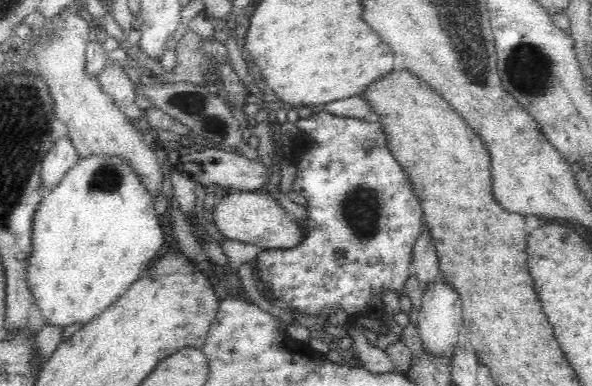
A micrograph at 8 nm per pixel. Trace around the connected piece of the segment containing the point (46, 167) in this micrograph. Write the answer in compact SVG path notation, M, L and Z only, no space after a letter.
M68 133L52 144L50 151L42 161L41 175L46 191L58 185L58 181L66 175L66 171L78 158L78 150Z

